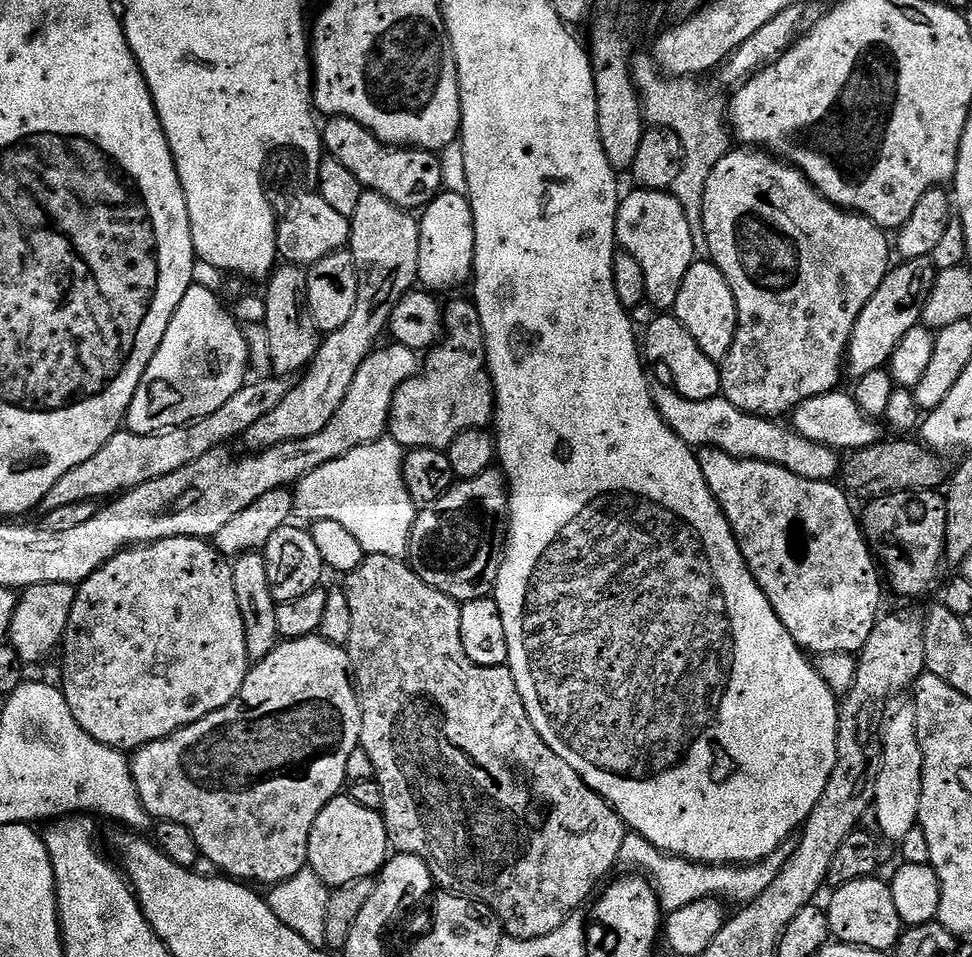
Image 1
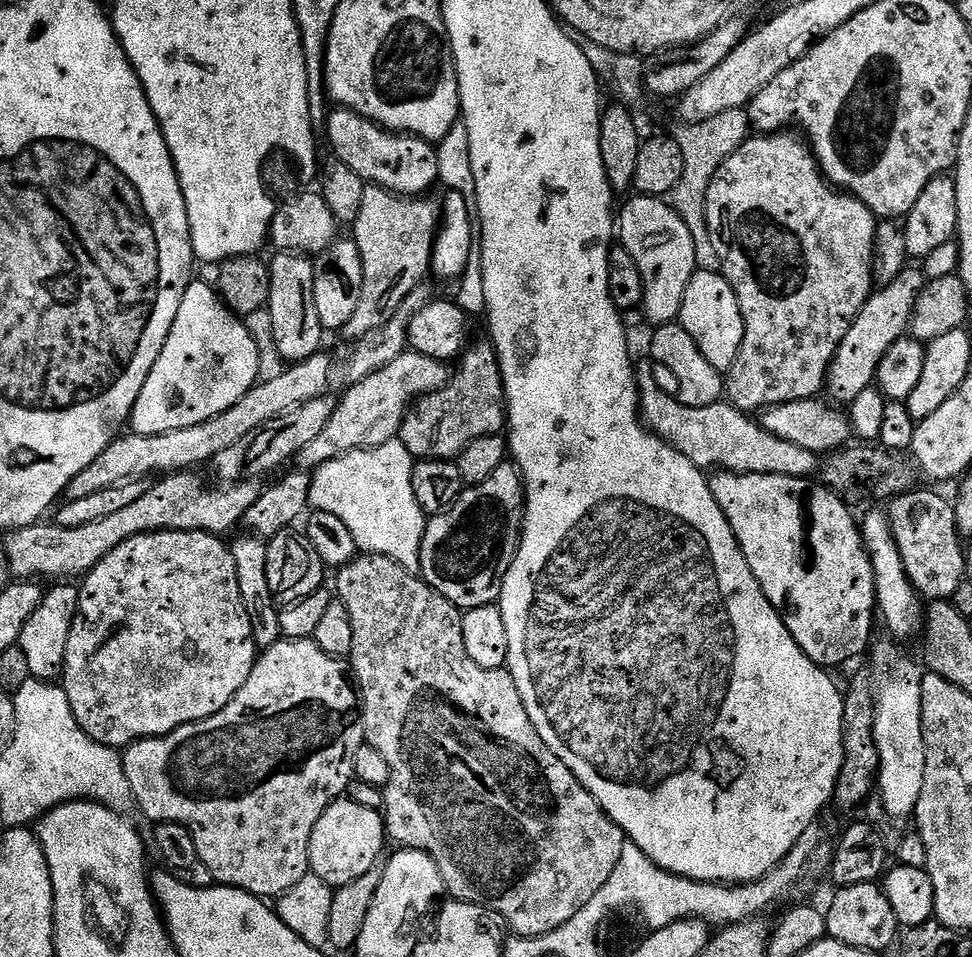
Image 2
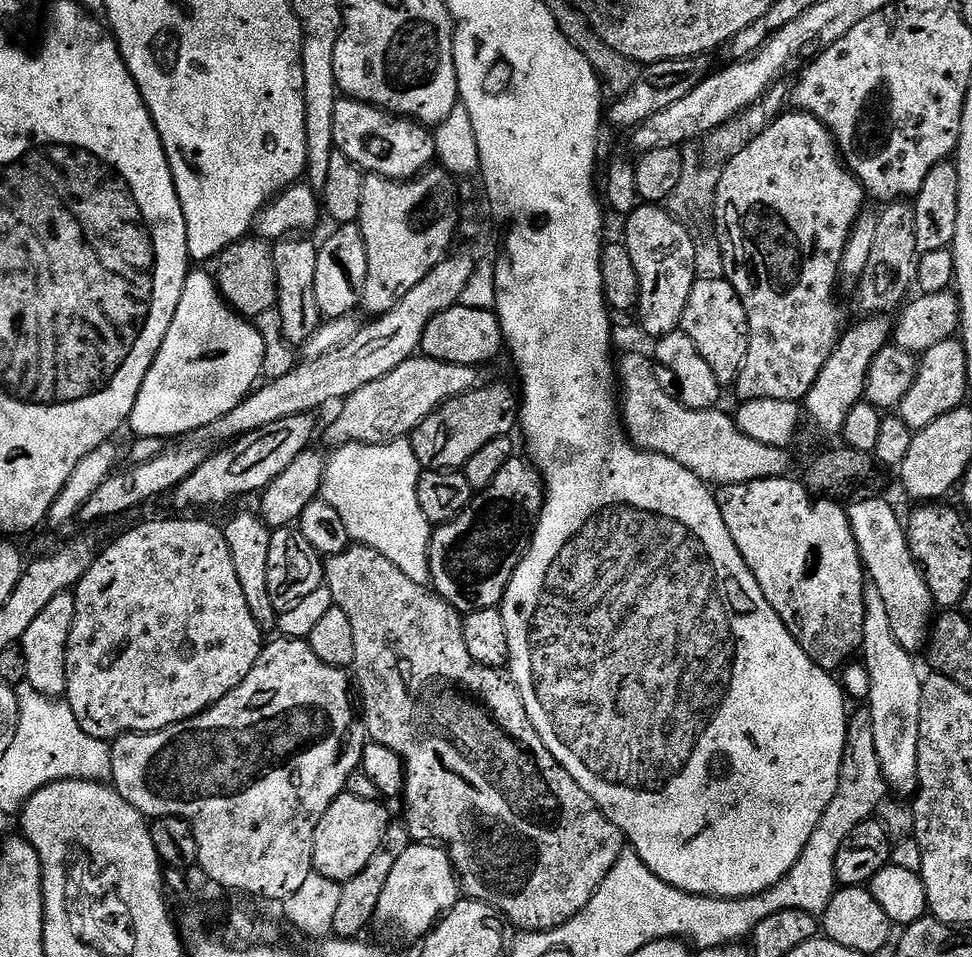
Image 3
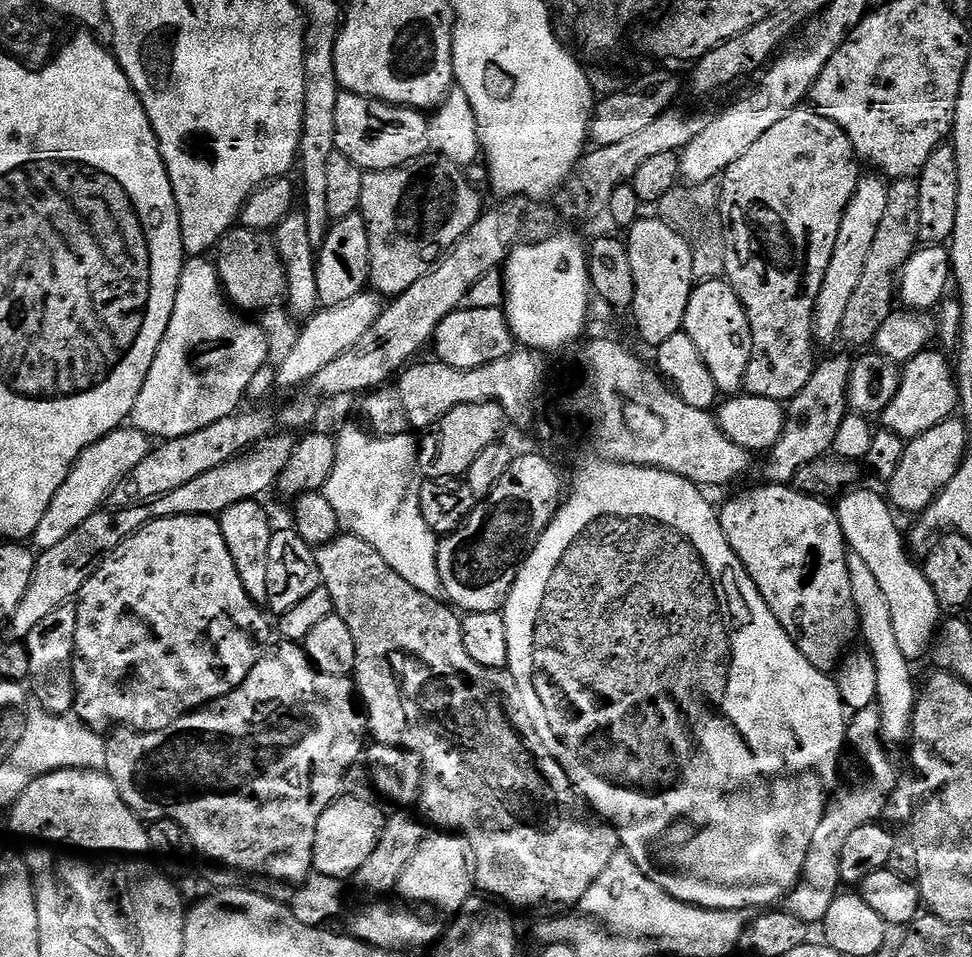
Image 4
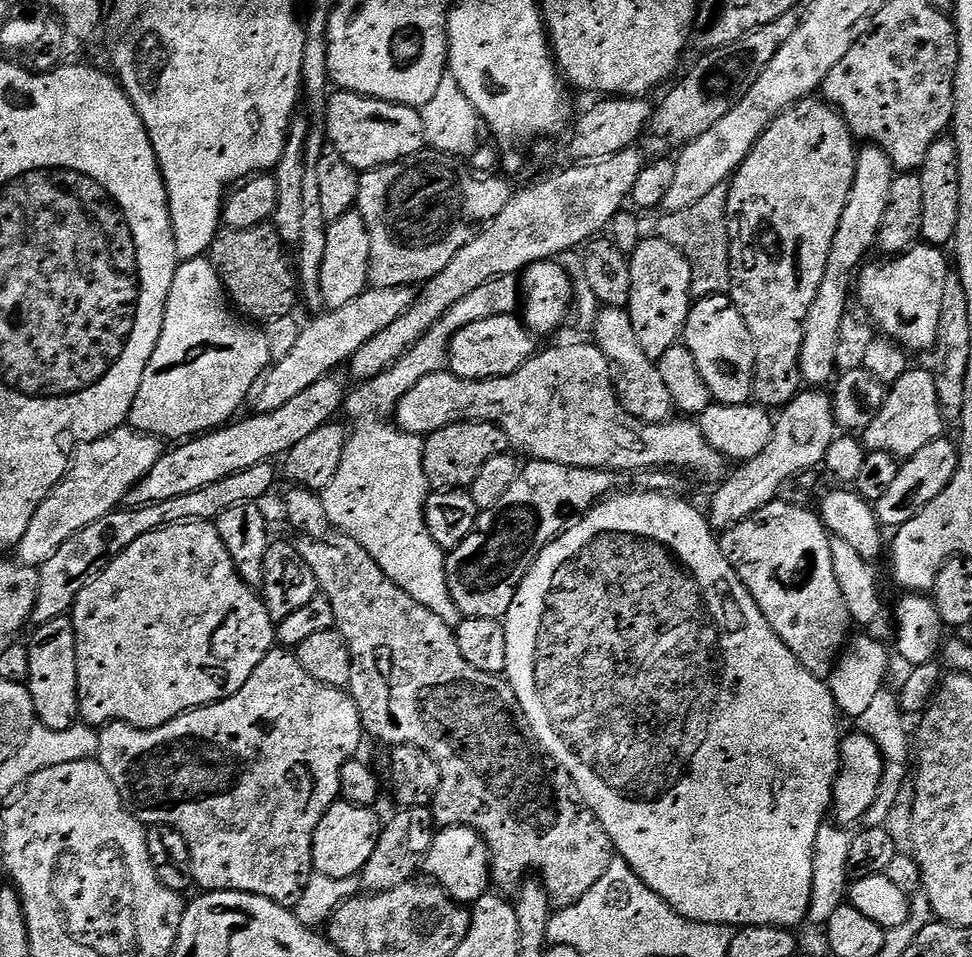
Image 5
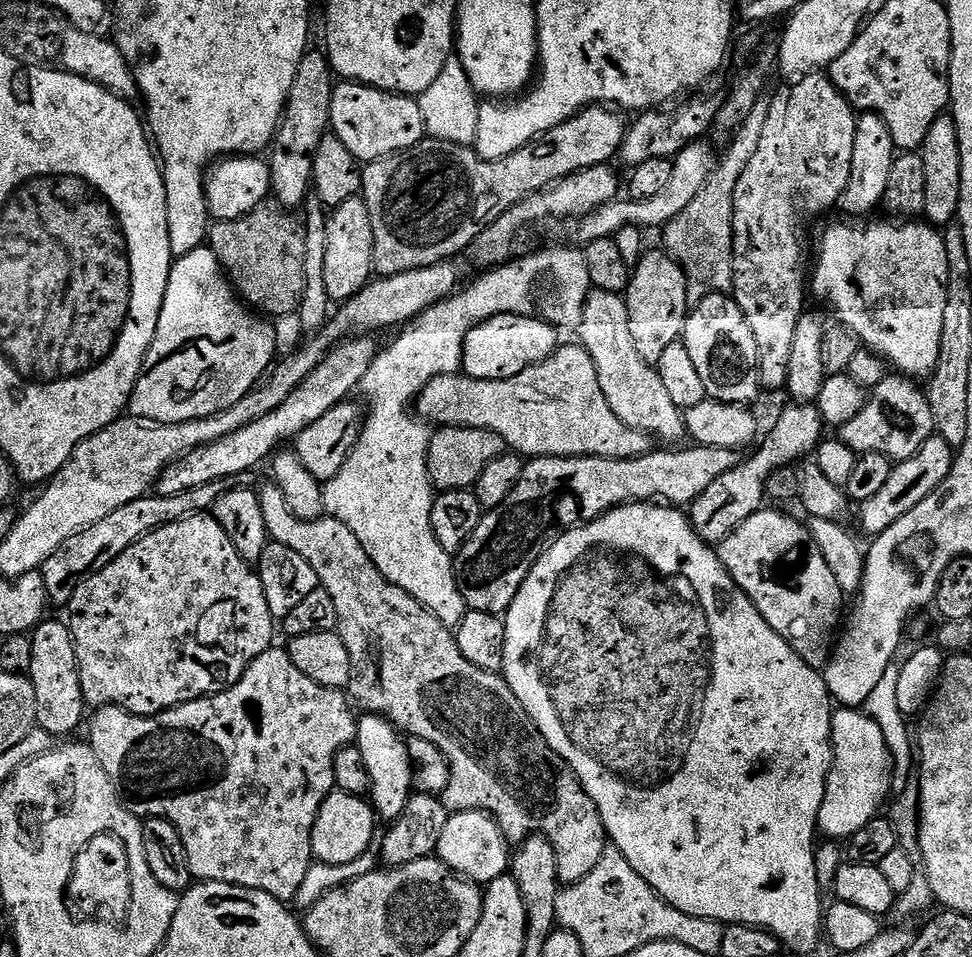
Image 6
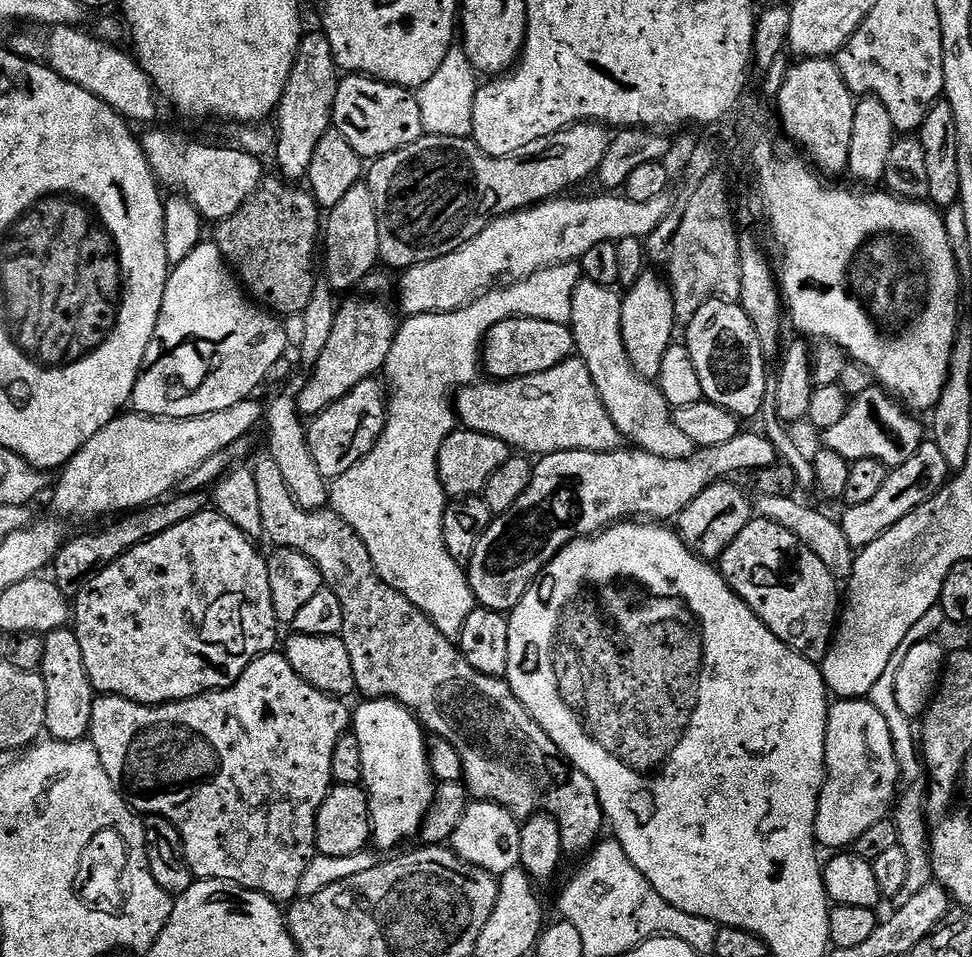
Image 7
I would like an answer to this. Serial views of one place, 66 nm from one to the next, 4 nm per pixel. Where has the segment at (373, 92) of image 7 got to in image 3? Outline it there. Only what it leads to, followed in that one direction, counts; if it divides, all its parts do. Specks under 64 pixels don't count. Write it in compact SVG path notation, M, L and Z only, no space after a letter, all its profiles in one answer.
M351 98L337 99L334 106L334 142L337 152L346 154L360 171L387 180L411 180L433 167L436 157L431 127L406 116L398 116Z

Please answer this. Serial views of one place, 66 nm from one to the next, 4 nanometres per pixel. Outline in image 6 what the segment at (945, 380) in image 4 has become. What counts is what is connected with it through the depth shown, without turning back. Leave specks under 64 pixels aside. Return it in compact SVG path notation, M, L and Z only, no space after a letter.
M888 374L876 388L871 389L862 410L839 429L839 439L857 454L877 452L886 454L893 462L908 460L936 432L934 416L925 389L915 379L903 374Z

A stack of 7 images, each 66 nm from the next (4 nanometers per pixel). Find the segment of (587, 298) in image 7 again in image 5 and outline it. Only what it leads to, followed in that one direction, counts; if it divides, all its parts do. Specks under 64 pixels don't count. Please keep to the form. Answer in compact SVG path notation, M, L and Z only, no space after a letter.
M620 306L601 307L594 323L594 339L607 354L609 361L614 362L615 371L618 373L615 385L623 409L645 423L667 421L674 410L670 390L666 390L666 382L662 382L657 361L651 360L642 350L642 346L638 346L638 334L634 332L627 311Z

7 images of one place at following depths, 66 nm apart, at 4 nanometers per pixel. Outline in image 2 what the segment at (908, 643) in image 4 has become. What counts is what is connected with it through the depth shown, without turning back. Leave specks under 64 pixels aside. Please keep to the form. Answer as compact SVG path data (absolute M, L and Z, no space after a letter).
M872 510L861 519L861 536L864 548L871 558L871 568L874 570L875 594L879 615L883 616L885 624L895 639L903 640L914 634L919 635L923 629L924 604L913 590L909 576L894 542L892 527L885 511Z

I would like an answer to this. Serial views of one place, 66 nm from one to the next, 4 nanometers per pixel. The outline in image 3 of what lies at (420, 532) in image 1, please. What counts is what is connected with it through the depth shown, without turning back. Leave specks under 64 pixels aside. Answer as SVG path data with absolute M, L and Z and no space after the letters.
M527 459L508 460L506 466L498 470L498 478L494 478L490 486L475 493L471 502L461 512L433 531L428 547L428 561L432 575L430 584L436 595L441 596L461 614L500 608L514 570L520 565L520 559L528 550L536 522L540 519L540 511L543 509L544 492L539 472Z

